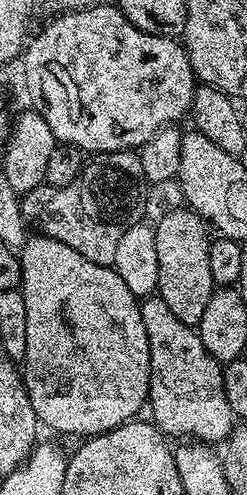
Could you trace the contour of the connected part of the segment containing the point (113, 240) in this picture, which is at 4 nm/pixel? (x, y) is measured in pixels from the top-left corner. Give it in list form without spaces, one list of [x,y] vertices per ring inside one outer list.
[[[136,151],[98,152],[86,159],[84,170],[79,174],[79,178],[75,178],[75,182],[71,182],[71,186],[66,188],[42,186],[24,193],[21,196],[21,215],[32,227],[33,224],[37,227],[34,229],[71,246],[71,250],[79,250],[83,258],[91,258],[91,262],[96,264],[112,266],[115,262],[115,250],[119,246],[119,238],[123,238],[125,229],[134,219],[133,204],[141,206],[145,203],[143,189],[146,184],[141,157]]]

